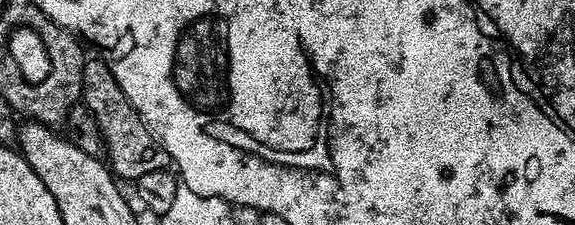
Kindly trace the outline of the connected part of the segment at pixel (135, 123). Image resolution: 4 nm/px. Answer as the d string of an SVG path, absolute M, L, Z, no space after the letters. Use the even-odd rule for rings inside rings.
M88 58L84 62L81 103L92 111L103 137L106 162L120 180L138 181L141 177L145 177L145 173L168 170L169 160L165 149L155 140L155 135L133 109L125 93L121 93L121 85L117 85L117 77L113 77L111 66L102 58Z

